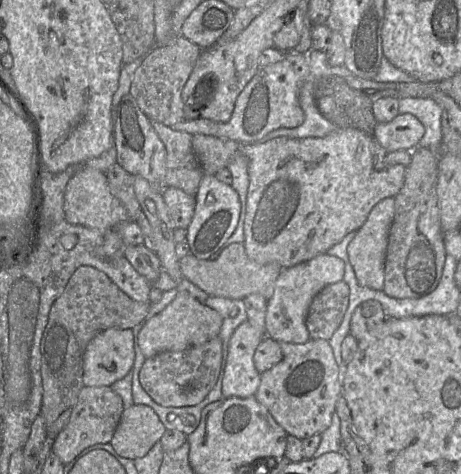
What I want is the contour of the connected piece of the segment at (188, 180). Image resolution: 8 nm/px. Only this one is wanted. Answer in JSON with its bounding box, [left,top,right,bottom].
[150,120,205,197]

